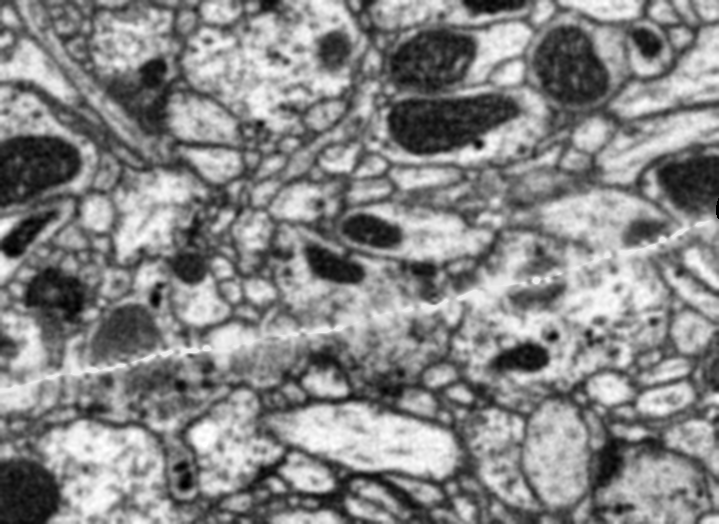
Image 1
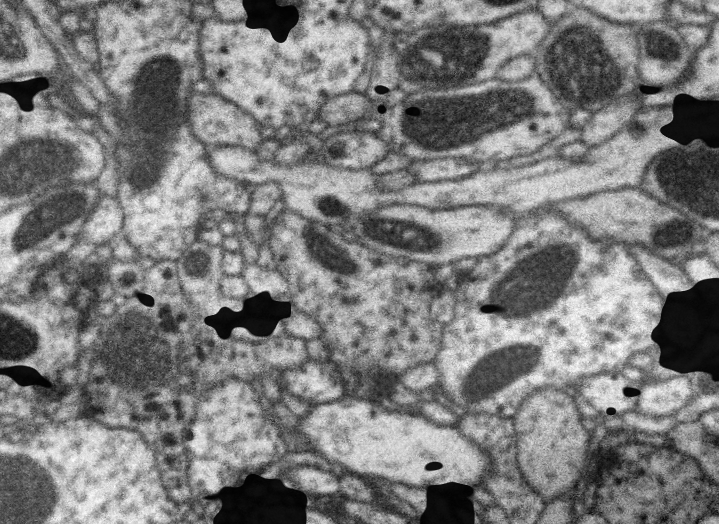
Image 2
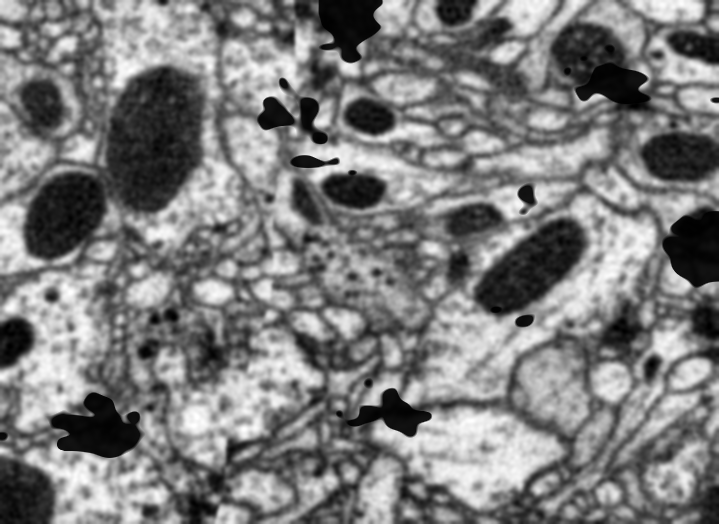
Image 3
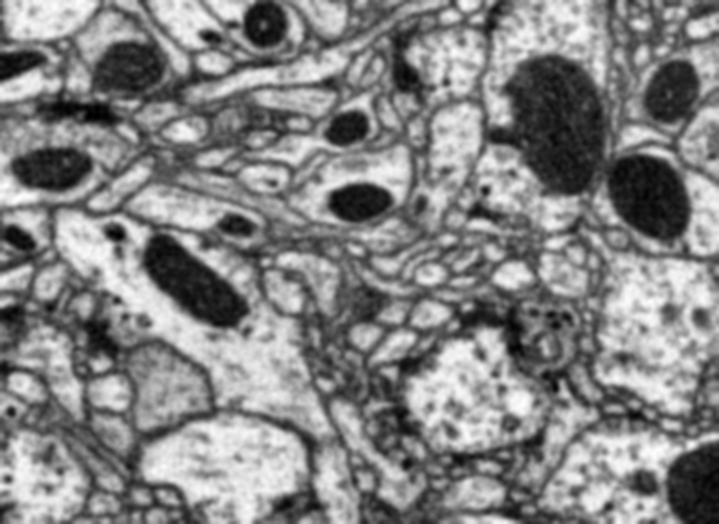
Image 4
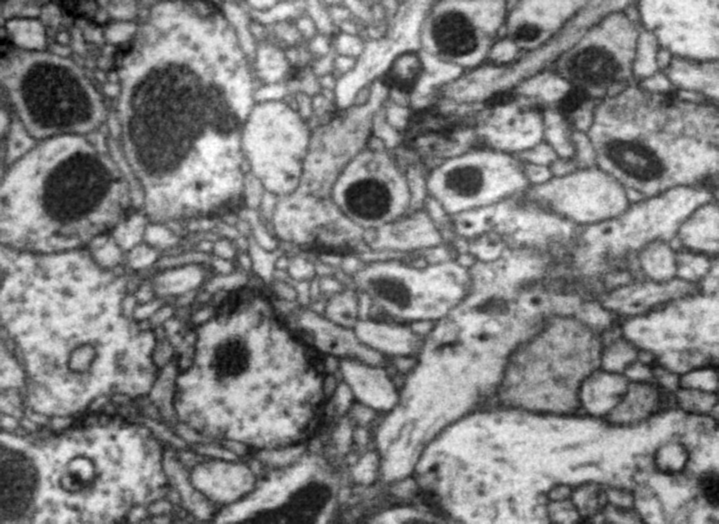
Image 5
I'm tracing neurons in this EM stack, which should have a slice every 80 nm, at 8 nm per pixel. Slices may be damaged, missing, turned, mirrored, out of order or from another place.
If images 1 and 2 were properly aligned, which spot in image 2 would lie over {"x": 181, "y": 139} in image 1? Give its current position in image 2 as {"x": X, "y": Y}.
{"x": 188, "y": 137}

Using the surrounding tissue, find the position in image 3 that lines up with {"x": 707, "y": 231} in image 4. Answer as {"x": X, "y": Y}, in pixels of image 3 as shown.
{"x": 9, "y": 245}

